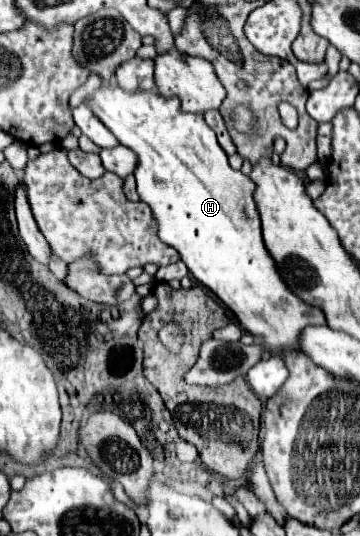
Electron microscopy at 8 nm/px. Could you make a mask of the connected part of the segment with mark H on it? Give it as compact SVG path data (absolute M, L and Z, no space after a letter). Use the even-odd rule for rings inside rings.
M102 82L100 88L86 98L86 104L90 104L94 114L120 144L138 154L138 168L134 174L138 194L142 202L150 204L154 218L158 220L158 236L162 242L178 250L190 274L212 290L224 306L232 310L238 324L248 334L262 340L262 346L268 352L300 350L302 330L306 326L326 324L326 316L320 308L314 308L294 296L278 276L278 268L262 242L260 216L254 204L254 182L228 164L226 152L220 148L214 130L204 122L204 116L180 112L178 98L166 100L156 92L126 92L114 82Z

